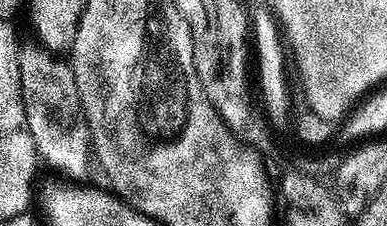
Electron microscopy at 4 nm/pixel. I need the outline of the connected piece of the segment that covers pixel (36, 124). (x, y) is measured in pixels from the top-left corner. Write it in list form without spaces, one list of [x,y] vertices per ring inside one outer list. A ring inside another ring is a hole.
[[[34,47],[28,52],[27,49],[20,51],[19,54],[21,98],[25,106],[29,134],[33,134],[33,142],[40,157],[47,156],[51,164],[59,163],[67,168],[75,168],[89,156],[91,135],[87,132],[73,70],[66,59],[42,47]]]

